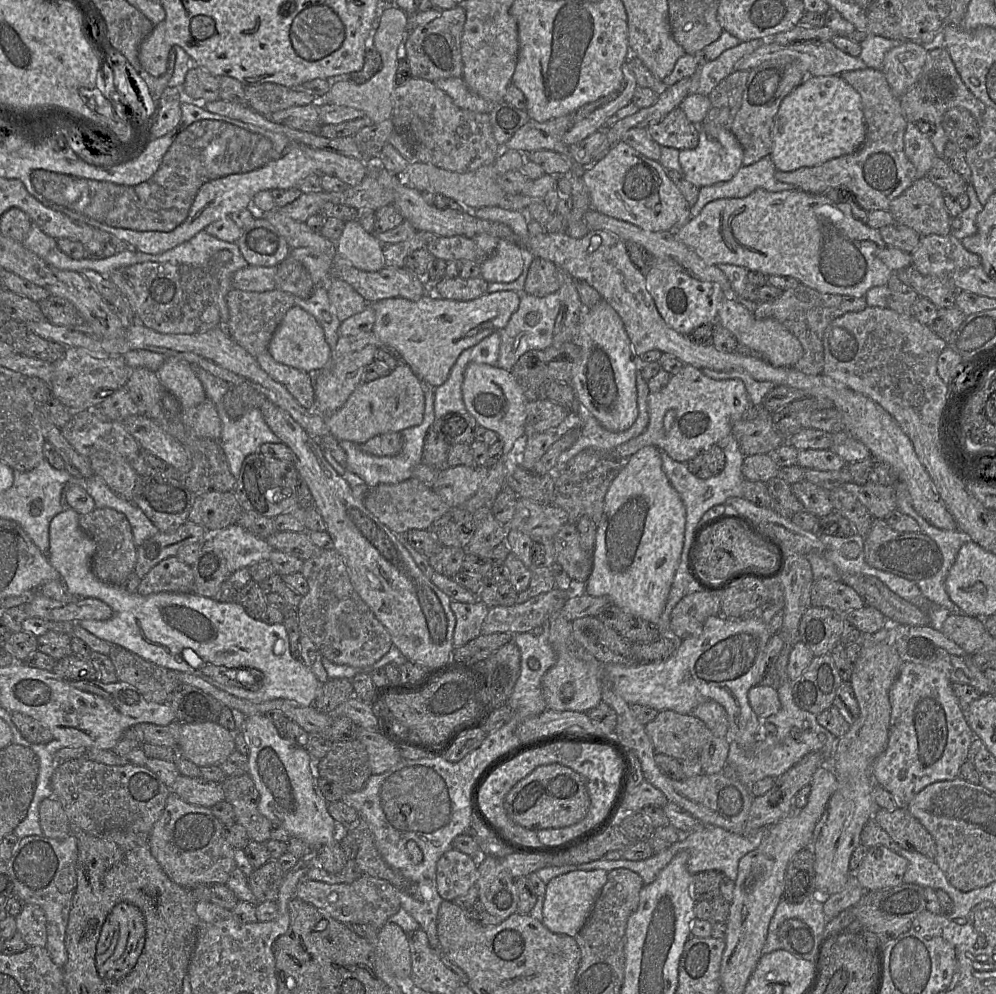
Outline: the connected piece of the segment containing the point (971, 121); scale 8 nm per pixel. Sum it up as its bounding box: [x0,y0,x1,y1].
[942,108,980,151]

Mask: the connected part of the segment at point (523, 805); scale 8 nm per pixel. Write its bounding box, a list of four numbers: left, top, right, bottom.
[504,763,590,831]

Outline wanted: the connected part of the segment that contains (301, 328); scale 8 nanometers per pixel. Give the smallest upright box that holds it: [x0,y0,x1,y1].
[268,306,332,375]

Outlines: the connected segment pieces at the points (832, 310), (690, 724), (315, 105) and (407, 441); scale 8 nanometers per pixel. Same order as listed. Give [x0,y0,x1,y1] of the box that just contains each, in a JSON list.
[[754,283,867,375],[645,710,713,761],[264,101,323,134],[339,383,435,487]]

